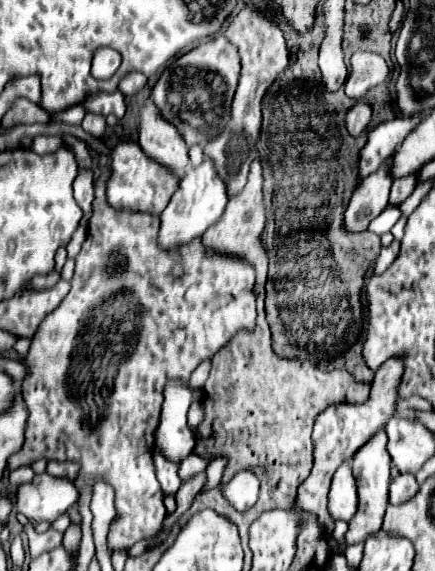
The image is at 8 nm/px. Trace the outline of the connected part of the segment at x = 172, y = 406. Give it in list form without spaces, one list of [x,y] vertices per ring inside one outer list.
[[[170,381],[164,387],[164,405],[160,425],[156,429],[156,445],[170,461],[182,461],[194,449],[194,433],[186,427],[186,413],[194,399],[202,399],[204,389],[194,389],[188,383]]]

